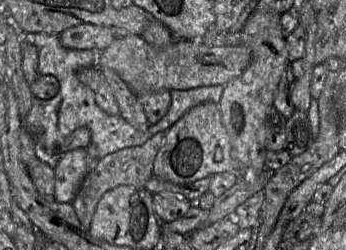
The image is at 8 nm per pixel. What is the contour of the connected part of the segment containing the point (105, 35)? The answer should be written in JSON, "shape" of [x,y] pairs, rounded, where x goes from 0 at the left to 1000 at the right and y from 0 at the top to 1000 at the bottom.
{"shape":[[[234,96],[171,136],[182,188],[220,200],[283,196],[298,204],[332,152],[335,144],[318,120],[269,96]]]}

